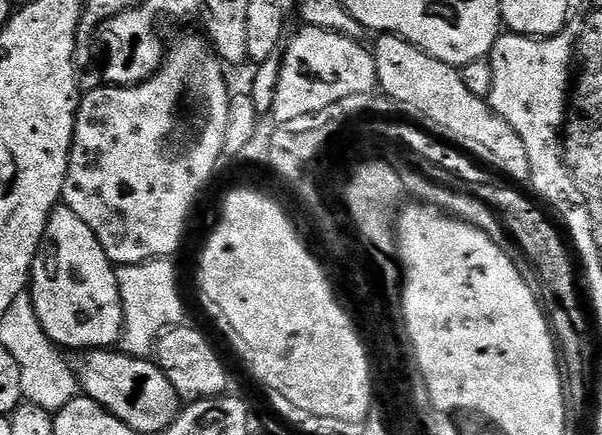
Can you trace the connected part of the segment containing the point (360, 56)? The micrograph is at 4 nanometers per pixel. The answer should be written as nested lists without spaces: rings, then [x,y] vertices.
[[[303,26],[301,30],[284,47],[272,112],[272,119],[278,125],[293,124],[293,119],[302,119],[317,111],[329,112],[342,97],[375,90],[378,81],[374,56],[363,44],[324,29]]]

